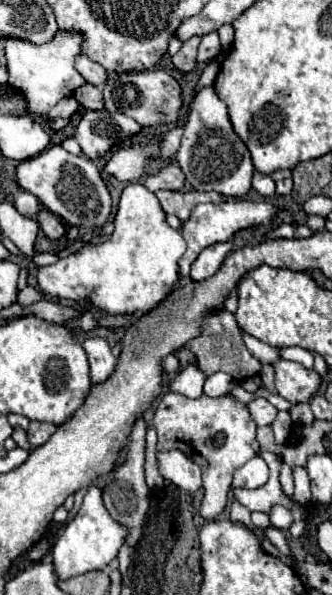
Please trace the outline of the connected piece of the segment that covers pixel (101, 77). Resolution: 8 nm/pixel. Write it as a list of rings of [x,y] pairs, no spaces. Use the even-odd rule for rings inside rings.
[[[87,55],[77,57],[75,67],[77,67],[77,71],[85,77],[87,83],[91,83],[91,85],[95,85],[95,87],[99,87],[99,89],[103,89],[103,85],[107,83],[107,69],[103,69],[103,65],[91,61]]]

